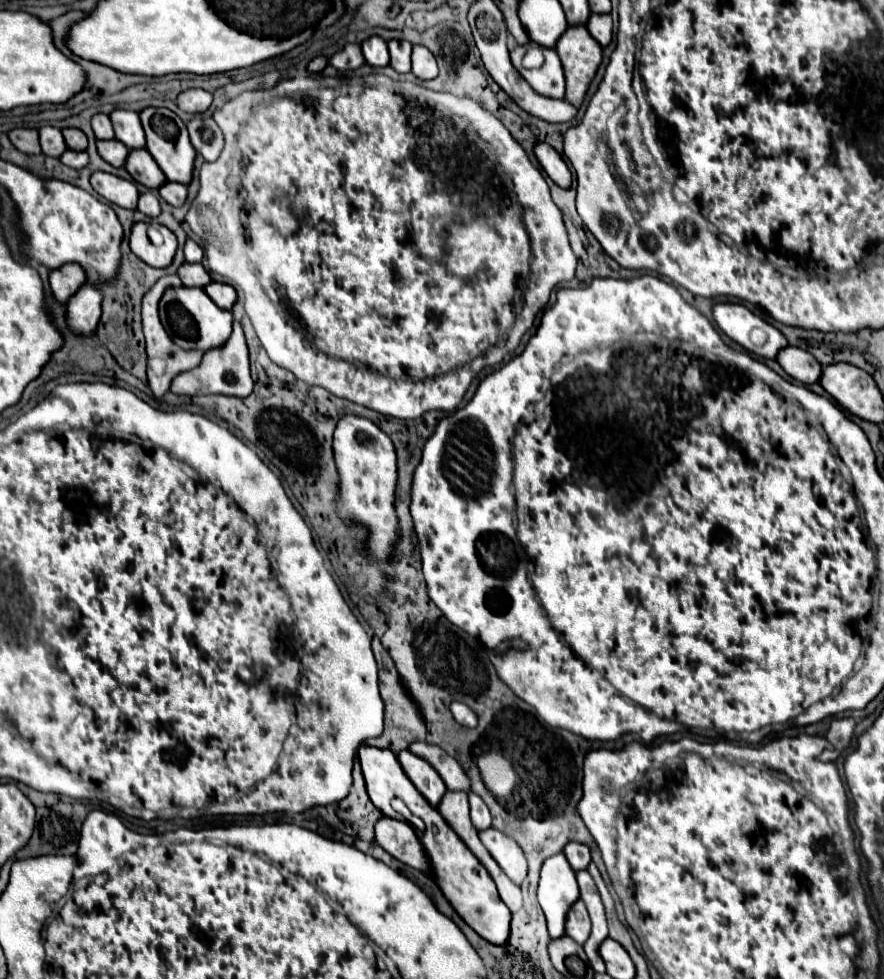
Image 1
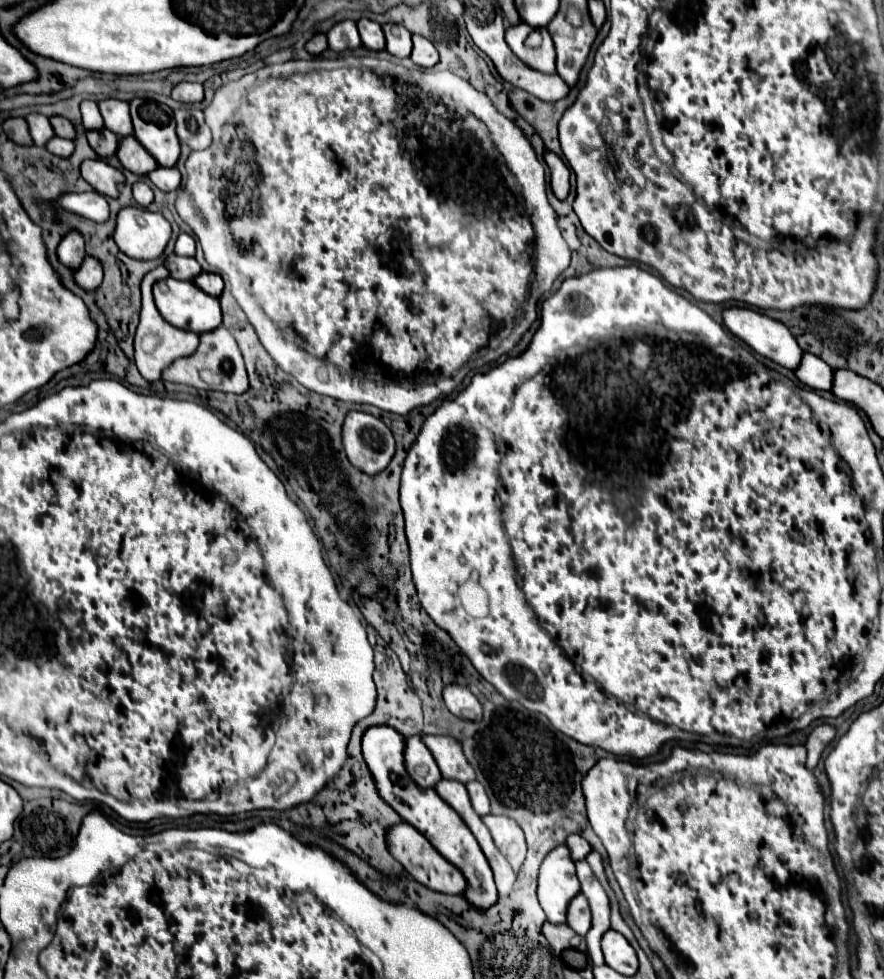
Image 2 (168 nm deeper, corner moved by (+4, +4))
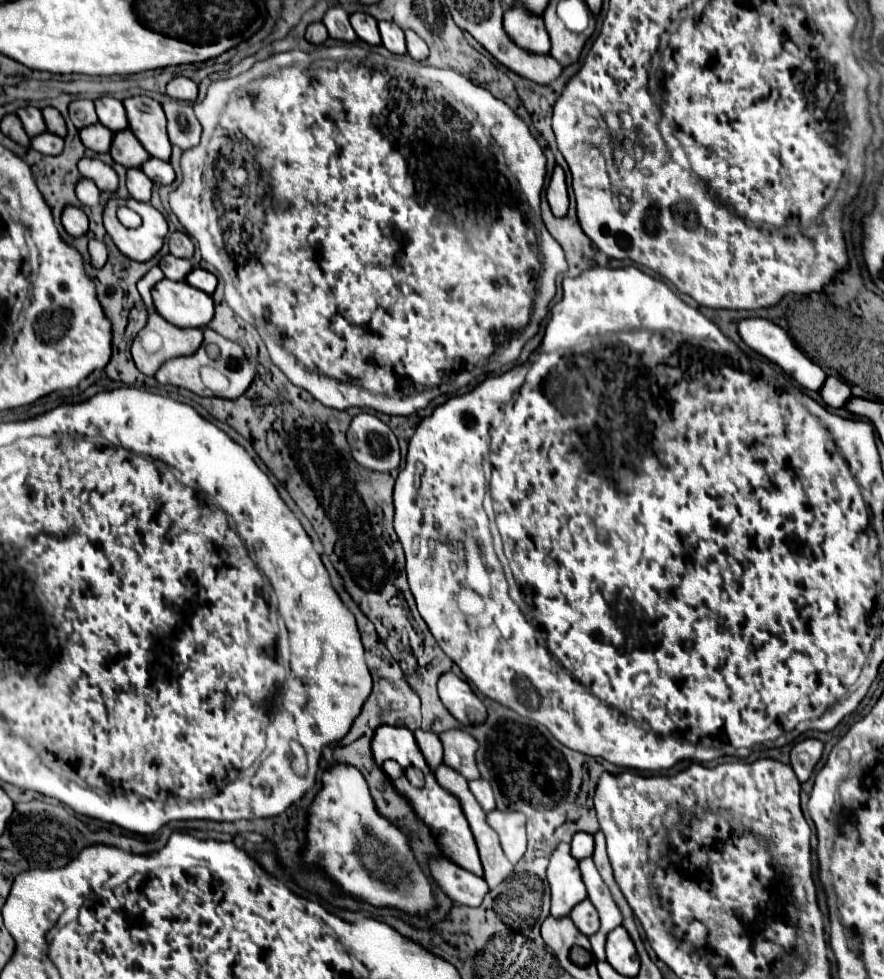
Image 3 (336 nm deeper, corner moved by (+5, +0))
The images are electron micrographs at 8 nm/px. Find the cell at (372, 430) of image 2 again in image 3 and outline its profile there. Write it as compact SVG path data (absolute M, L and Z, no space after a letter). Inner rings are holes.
M359 413L347 431L355 461L373 471L393 471L401 463L397 437L375 415Z

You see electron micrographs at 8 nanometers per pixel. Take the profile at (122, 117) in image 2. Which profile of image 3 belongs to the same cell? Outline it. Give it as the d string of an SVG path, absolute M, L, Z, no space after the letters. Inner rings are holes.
M97 97L95 111L97 111L99 123L103 123L113 133L127 129L127 117L125 117L125 109L123 109L121 101L117 101L113 97Z

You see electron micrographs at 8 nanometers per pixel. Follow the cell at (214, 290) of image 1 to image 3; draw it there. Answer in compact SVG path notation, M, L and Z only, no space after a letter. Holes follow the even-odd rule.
M195 267L195 269L187 275L185 281L187 281L189 285L193 285L193 287L205 291L207 295L211 295L211 293L215 291L215 287L217 287L217 277L215 277L213 273L201 269L201 267Z

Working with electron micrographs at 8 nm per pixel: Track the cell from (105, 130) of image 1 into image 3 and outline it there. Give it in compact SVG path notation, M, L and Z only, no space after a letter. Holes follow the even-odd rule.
M75 99L69 103L69 117L77 129L83 129L85 125L97 123L97 113L93 107L93 101L89 99Z

